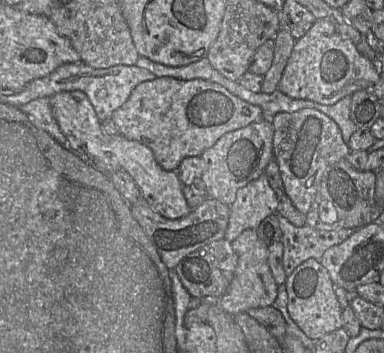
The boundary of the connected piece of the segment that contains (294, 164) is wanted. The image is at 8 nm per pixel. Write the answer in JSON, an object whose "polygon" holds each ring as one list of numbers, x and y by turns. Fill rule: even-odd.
{"polygon":[[312,108,296,112,280,112,271,118,274,126,274,160,277,162,285,194,306,215,314,201,325,172,346,158,351,149,343,140,340,128,326,114]]}

